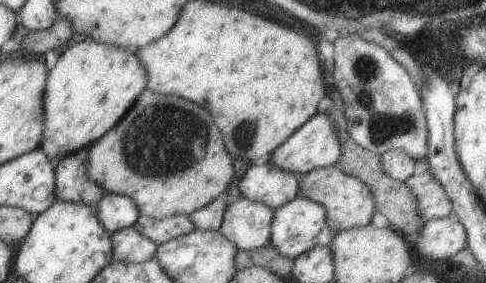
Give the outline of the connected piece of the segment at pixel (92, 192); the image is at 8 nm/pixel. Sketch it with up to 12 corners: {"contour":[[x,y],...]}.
{"contour":[[90,147],[55,162],[57,200],[95,206],[86,172]]}

